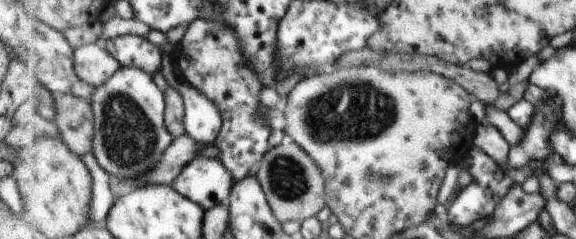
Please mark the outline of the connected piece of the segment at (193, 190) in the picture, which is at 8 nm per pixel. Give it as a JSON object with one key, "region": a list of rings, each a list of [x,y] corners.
{"region":[[[203,156],[189,163],[172,183],[176,190],[198,202],[206,212],[228,202],[234,184],[235,177],[220,158]]]}

